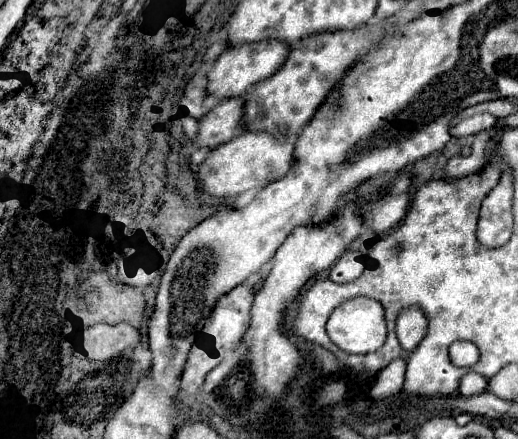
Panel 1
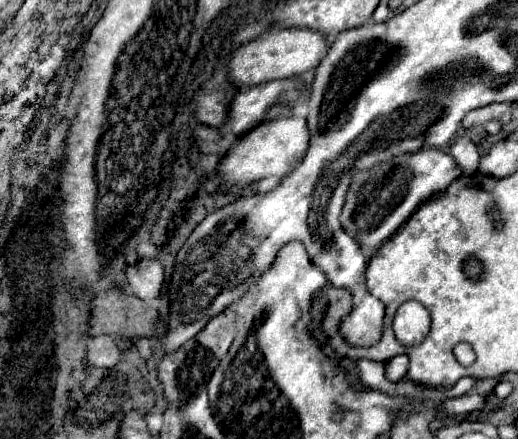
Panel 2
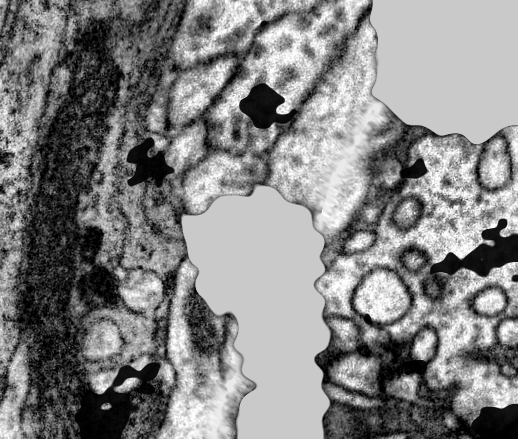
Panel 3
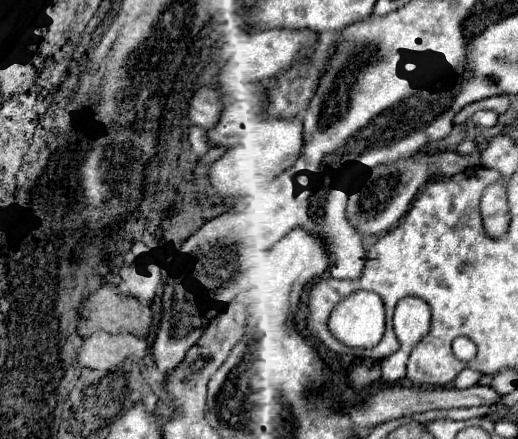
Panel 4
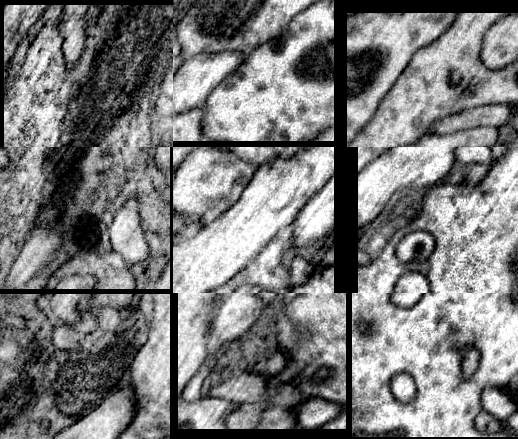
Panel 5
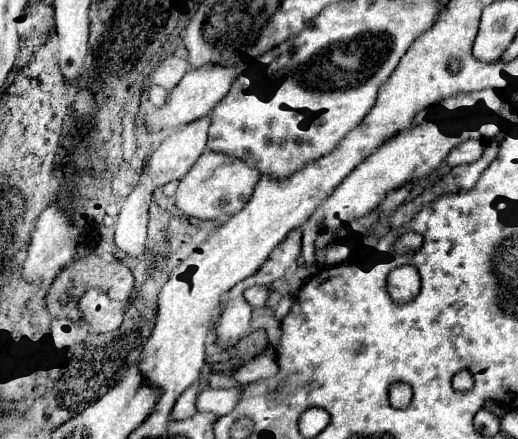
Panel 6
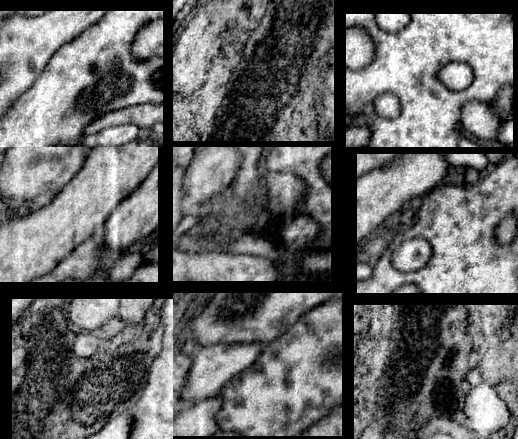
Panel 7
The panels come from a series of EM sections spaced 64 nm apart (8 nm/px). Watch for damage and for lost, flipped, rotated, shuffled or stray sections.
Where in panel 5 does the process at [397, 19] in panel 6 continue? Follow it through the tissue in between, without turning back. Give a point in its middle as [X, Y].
[288, 91]

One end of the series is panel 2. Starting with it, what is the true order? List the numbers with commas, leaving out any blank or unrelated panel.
2, 4, 1, 3, 7, 5, 6

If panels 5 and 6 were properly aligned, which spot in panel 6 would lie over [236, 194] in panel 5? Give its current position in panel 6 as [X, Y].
[248, 195]

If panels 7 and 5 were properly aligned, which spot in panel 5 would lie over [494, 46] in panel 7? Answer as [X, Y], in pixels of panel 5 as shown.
[505, 322]

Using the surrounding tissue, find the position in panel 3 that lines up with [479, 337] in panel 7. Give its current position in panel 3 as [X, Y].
[117, 214]

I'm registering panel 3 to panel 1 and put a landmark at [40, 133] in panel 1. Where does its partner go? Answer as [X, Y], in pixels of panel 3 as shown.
[23, 187]

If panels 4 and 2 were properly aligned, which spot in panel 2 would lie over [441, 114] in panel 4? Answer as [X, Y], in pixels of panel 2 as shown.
[441, 119]

